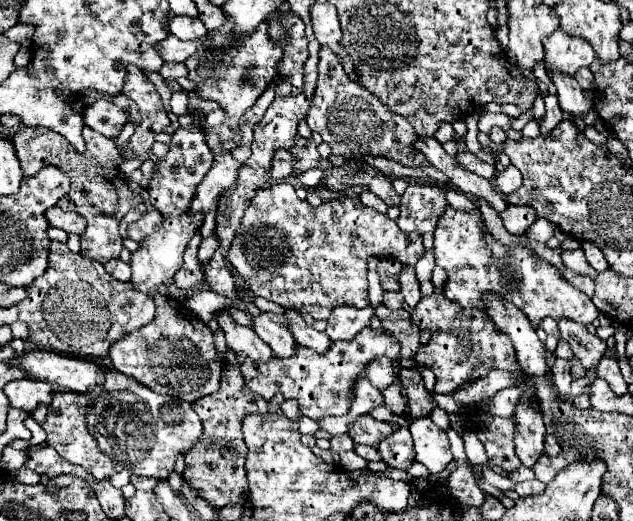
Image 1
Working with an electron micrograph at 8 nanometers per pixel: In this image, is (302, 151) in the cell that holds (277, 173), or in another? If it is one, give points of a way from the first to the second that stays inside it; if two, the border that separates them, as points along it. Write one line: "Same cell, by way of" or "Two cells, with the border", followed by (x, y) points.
Two cells, with the border (289, 151), (289, 153), (292, 154), (292, 156), (295, 158), (292, 178)

